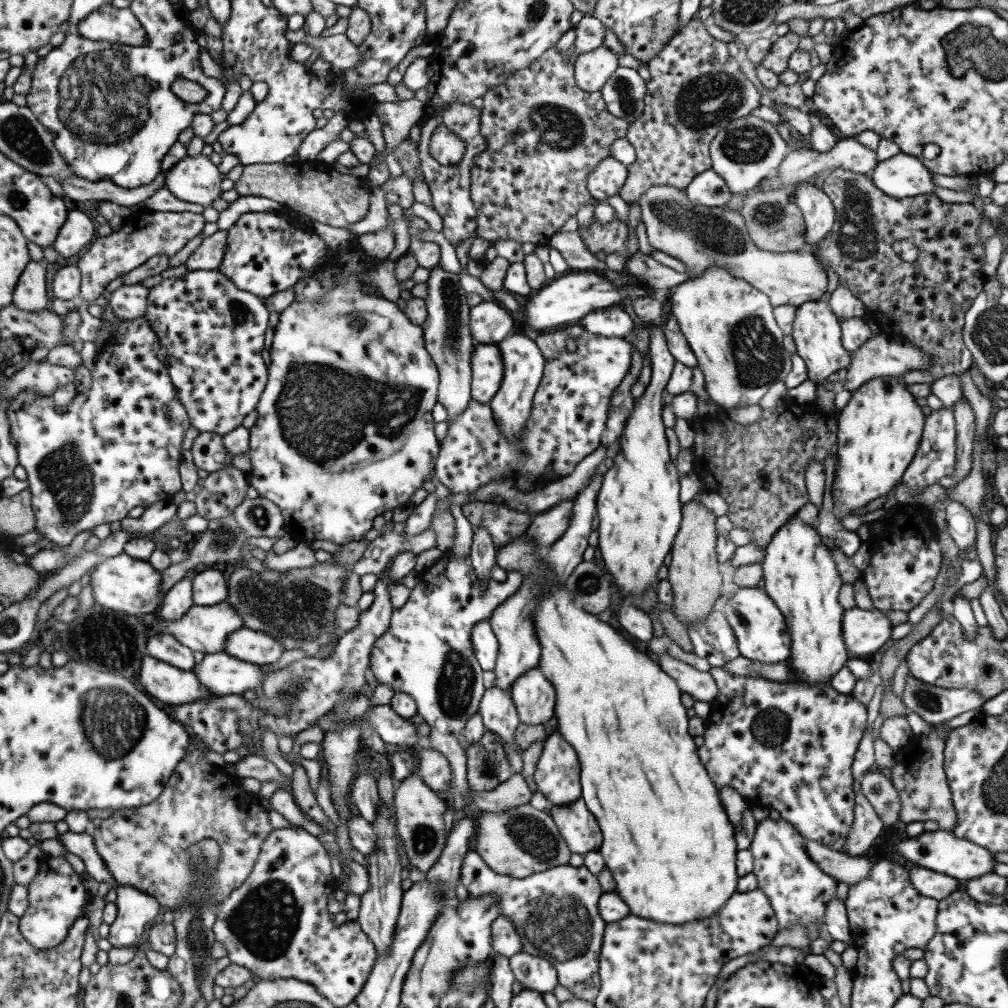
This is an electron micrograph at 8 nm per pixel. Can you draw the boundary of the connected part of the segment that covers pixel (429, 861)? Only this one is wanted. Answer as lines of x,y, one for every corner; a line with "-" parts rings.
416,774
409,775
400,783
395,784
393,803
396,832
409,864
425,873
439,858
446,843
445,836
448,835
445,833
442,814
448,808
448,803
443,795
432,791

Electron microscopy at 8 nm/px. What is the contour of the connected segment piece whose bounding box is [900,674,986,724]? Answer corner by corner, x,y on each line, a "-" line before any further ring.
909,674
905,677
900,699
906,712
915,712
928,724
943,723
967,710
979,710
986,701
979,691
969,688
939,688
925,684

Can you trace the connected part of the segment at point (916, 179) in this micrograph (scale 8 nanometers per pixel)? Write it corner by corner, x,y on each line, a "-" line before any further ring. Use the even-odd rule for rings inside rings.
901,152
876,162
869,176
877,190
895,199
933,193
935,188
930,170
919,159

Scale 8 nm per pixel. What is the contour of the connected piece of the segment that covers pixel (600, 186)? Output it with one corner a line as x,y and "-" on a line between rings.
607,156
587,175
585,186
591,197
603,202
607,197
617,194
626,176
626,166

